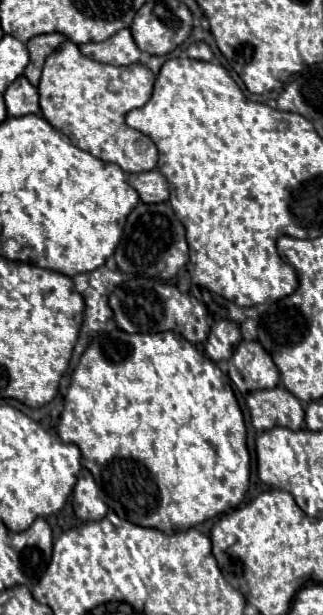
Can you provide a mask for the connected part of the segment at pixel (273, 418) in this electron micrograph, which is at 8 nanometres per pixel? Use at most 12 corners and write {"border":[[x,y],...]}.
{"border":[[283,385],[249,393],[257,431],[301,429],[301,401]]}

